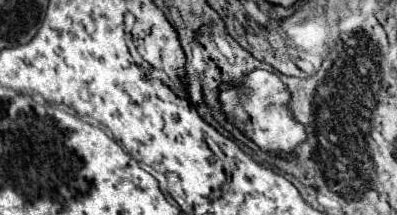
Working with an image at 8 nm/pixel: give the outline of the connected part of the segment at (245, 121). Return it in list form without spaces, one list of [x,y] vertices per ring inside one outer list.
[[[257,69],[245,77],[243,87],[221,85],[219,99],[223,103],[227,119],[265,151],[291,153],[305,139],[305,129],[293,119],[293,113],[289,109],[289,93],[279,81],[277,73]]]

